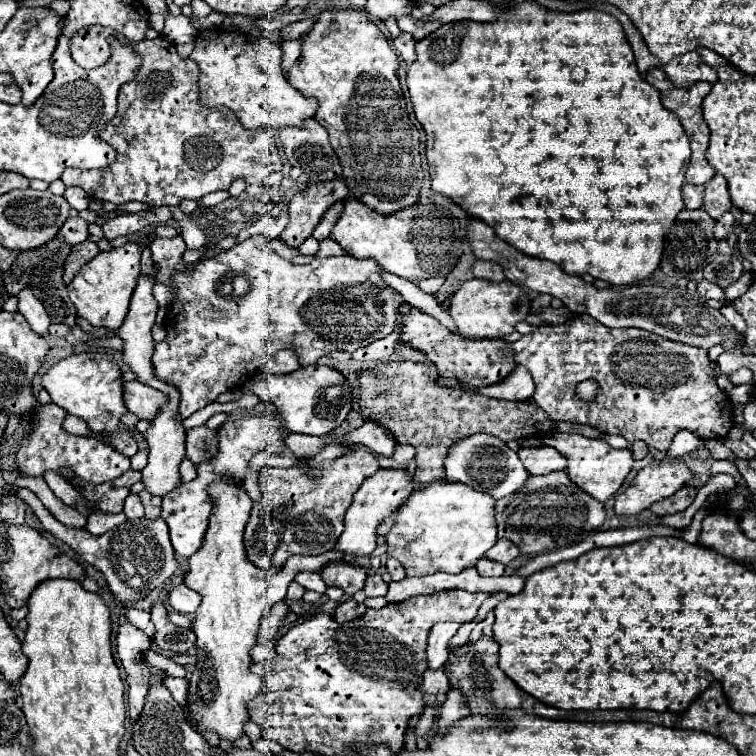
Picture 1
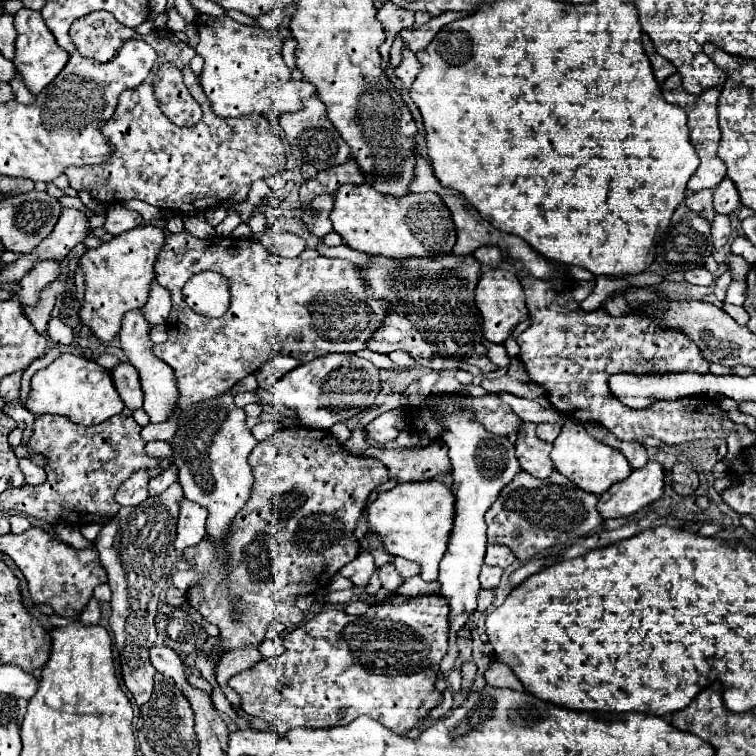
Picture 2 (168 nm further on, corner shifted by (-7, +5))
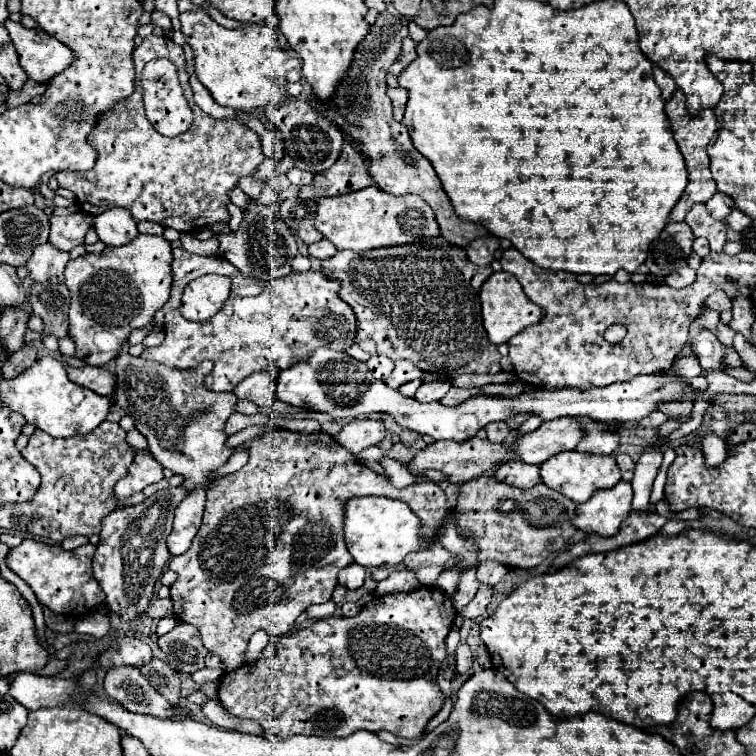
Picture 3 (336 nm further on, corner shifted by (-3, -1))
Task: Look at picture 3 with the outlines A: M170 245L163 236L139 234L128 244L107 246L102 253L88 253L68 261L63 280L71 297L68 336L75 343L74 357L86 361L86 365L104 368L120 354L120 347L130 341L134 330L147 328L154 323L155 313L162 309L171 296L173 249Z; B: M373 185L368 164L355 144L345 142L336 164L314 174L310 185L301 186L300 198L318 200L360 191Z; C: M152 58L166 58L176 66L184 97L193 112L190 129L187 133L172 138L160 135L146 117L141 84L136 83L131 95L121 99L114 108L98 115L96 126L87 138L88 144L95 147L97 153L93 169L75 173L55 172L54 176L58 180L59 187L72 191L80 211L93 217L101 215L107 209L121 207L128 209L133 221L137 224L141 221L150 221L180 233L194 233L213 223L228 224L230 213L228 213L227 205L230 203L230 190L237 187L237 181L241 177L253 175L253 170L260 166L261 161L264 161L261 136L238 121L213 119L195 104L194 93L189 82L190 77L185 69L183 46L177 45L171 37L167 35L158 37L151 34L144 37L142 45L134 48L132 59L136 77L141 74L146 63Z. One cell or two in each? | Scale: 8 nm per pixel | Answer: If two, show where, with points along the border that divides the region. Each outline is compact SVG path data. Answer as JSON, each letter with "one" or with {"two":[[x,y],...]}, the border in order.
{"A":"one","B":"one","C":"one"}

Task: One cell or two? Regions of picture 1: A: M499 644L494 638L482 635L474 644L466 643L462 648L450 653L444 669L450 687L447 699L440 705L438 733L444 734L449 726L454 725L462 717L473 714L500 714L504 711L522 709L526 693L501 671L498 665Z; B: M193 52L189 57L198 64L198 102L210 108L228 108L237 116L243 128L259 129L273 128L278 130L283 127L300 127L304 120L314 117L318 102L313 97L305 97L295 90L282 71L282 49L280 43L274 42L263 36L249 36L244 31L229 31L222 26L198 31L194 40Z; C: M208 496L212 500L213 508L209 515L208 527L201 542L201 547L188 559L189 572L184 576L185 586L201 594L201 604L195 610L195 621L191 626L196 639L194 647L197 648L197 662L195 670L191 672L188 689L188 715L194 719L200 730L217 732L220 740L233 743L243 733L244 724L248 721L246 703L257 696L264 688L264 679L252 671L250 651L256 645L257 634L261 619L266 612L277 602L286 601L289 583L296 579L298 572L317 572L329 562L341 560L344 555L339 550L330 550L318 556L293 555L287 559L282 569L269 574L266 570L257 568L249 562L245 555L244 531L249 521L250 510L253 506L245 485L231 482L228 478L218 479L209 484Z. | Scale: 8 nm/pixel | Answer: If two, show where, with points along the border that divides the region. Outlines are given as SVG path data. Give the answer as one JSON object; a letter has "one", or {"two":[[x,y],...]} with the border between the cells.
{"A":{"two":[[450,687],[457,687],[464,694],[470,712]]},"B":"one","C":"one"}

